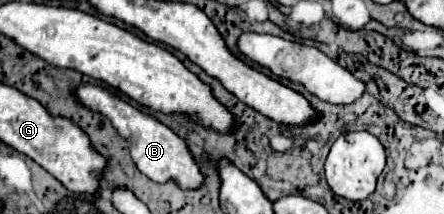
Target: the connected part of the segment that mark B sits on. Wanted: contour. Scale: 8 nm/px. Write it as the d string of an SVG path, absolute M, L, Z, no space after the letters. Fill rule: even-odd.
M85 84L85 86L81 86L77 90L77 96L79 96L79 100L87 108L91 108L91 110L107 116L113 122L113 126L117 128L117 132L127 140L129 150L131 150L131 158L133 158L135 166L145 176L149 176L151 180L155 180L159 184L175 180L175 184L179 188L183 188L183 190L197 190L197 188L203 186L205 176L203 176L199 164L195 162L195 158L193 158L191 150L187 148L187 144L183 142L183 138L179 138L169 126L165 126L163 122L159 122L151 114L145 114L139 108L135 108L135 106L131 106L131 104L115 98L111 92L107 92L101 86L89 86L89 84Z

